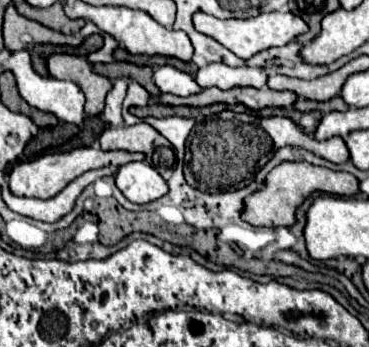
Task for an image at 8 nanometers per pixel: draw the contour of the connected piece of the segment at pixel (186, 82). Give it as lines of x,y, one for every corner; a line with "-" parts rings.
171,65
157,67
155,75
153,75
153,81
161,89
161,93
171,93
171,95
187,97
187,95
195,95
195,93
201,91
197,81
189,73
179,71
179,69
171,67

